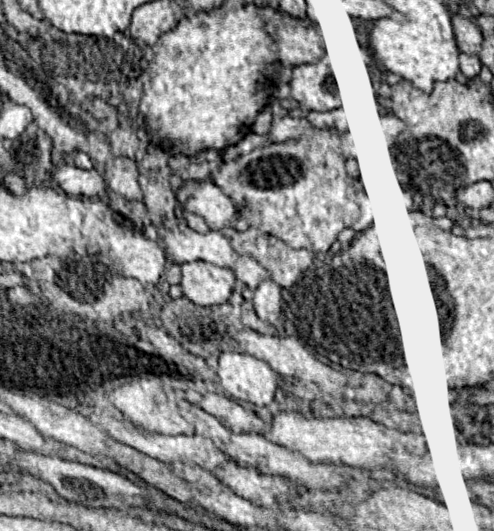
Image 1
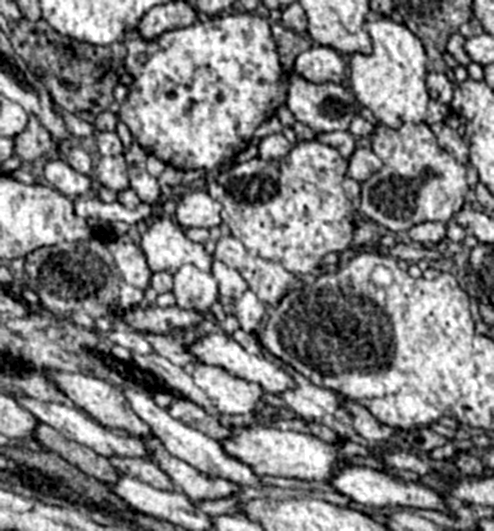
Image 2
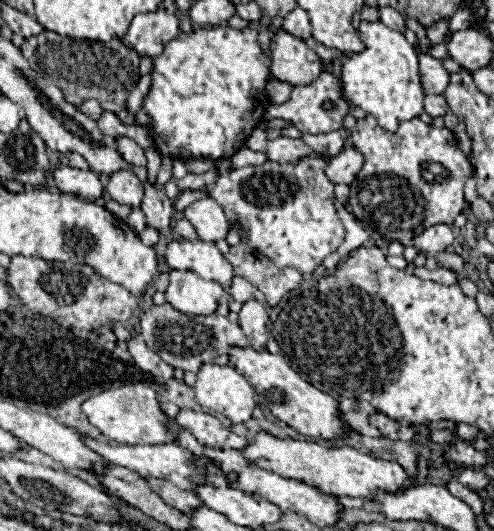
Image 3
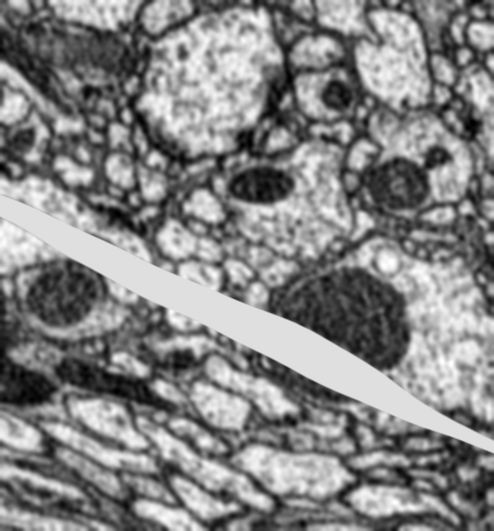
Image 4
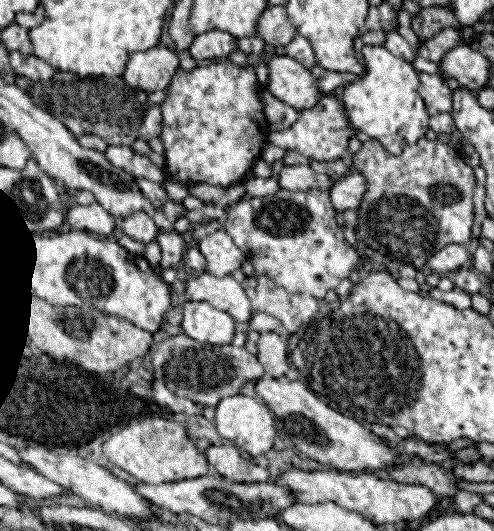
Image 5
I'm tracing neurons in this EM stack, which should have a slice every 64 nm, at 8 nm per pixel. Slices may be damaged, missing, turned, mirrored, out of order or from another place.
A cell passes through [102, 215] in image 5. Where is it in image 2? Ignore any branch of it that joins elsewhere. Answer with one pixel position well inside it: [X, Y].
[71, 184]

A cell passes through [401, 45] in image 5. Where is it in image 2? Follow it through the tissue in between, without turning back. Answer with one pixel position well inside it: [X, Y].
[382, 2]

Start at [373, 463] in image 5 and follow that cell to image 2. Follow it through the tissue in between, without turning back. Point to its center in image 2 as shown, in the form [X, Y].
[221, 351]

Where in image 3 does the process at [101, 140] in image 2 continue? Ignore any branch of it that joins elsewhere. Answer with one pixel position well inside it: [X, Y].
[130, 151]

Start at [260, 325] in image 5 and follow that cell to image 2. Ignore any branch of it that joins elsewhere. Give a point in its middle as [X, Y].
[232, 285]

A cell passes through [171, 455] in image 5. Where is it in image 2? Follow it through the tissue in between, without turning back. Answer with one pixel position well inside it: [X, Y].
[97, 397]

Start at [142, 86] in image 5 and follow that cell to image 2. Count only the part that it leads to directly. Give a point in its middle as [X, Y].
[178, 13]

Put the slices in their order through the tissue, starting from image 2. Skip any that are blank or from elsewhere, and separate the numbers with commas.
2, 4, 1, 3, 5

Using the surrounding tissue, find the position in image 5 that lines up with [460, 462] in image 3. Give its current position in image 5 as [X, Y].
[482, 481]

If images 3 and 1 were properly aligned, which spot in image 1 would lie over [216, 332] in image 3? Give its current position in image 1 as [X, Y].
[232, 320]

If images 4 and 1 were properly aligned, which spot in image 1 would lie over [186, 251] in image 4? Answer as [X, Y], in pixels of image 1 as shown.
[191, 252]

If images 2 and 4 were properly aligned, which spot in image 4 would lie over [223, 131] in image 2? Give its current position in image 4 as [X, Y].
[226, 123]

